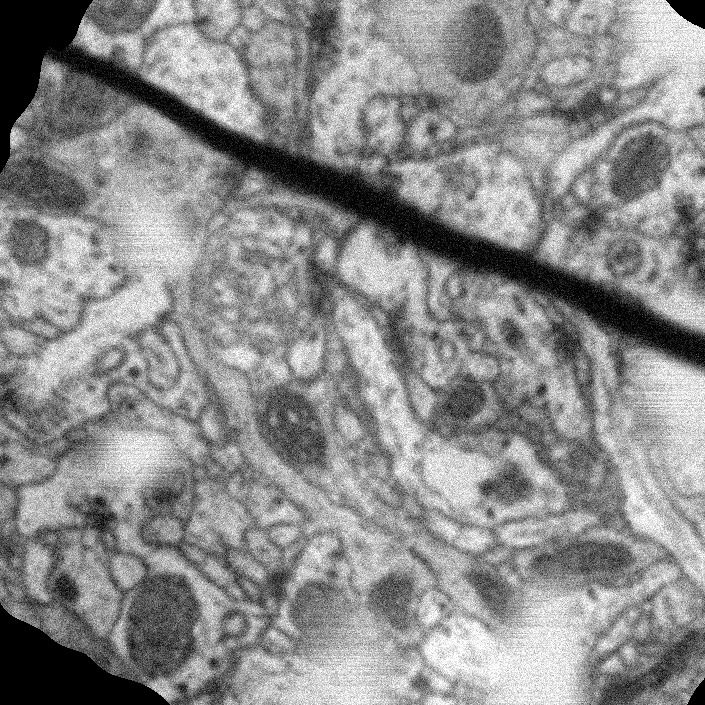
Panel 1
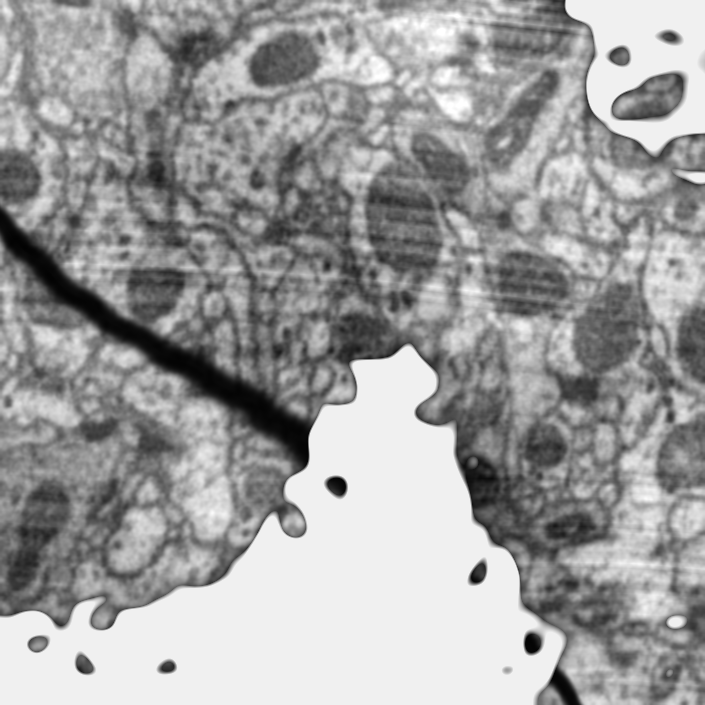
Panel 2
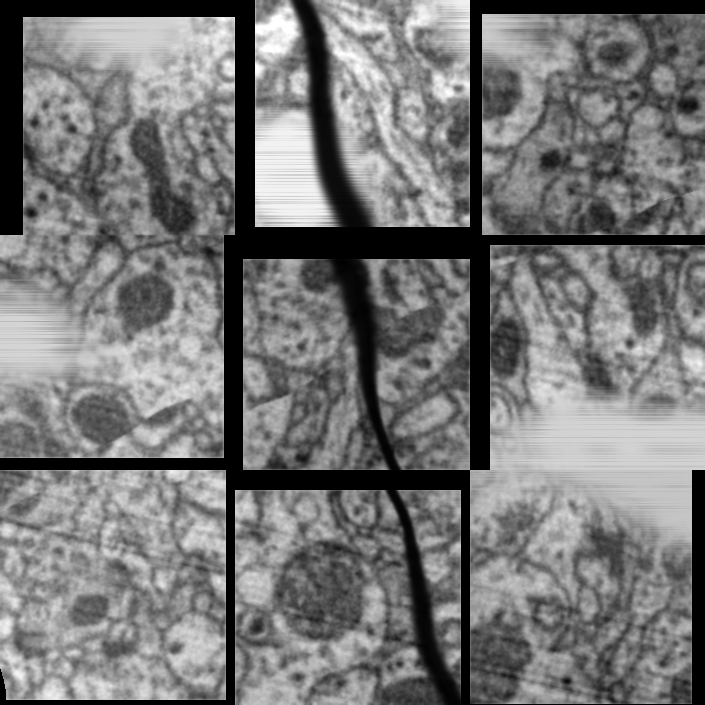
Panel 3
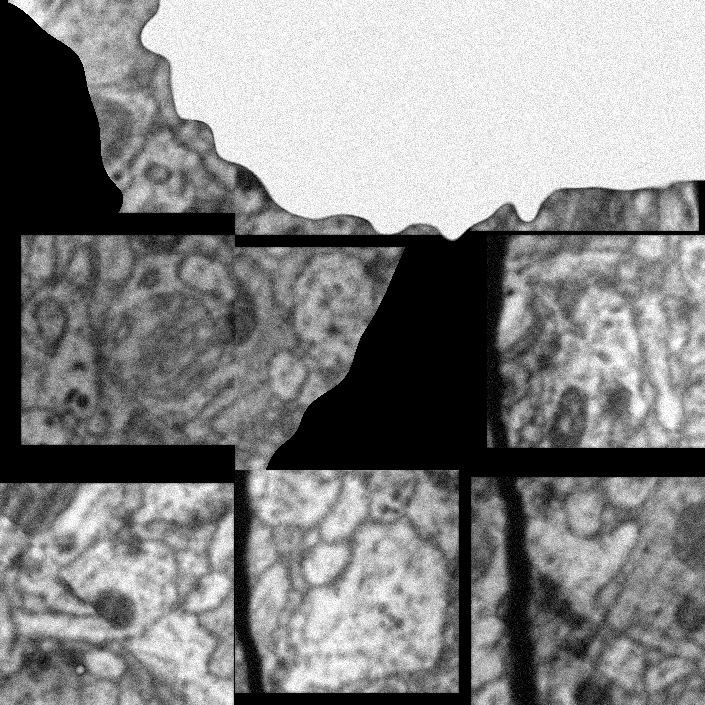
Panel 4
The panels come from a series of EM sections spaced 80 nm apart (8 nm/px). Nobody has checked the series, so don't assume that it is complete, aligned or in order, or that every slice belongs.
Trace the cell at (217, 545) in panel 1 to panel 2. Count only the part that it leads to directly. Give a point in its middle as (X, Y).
(585, 480)

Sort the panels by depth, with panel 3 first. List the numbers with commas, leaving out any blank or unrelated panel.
3, 4, 1, 2

